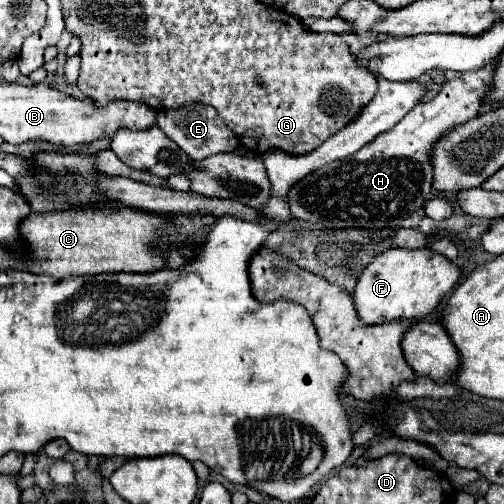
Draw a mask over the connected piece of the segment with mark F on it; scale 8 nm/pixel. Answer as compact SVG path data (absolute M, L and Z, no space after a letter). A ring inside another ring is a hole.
M393 248L375 256L375 260L361 272L353 300L359 318L367 324L383 324L397 318L423 320L457 286L459 278L461 270L439 252L429 248Z

